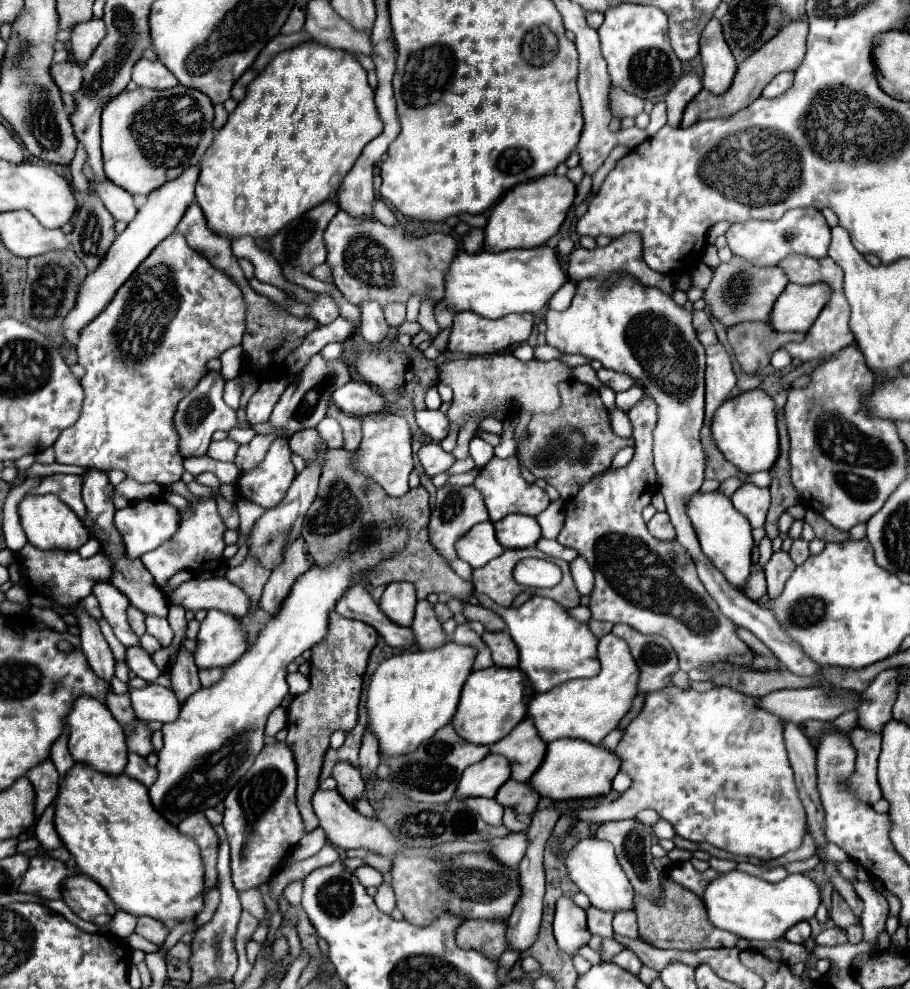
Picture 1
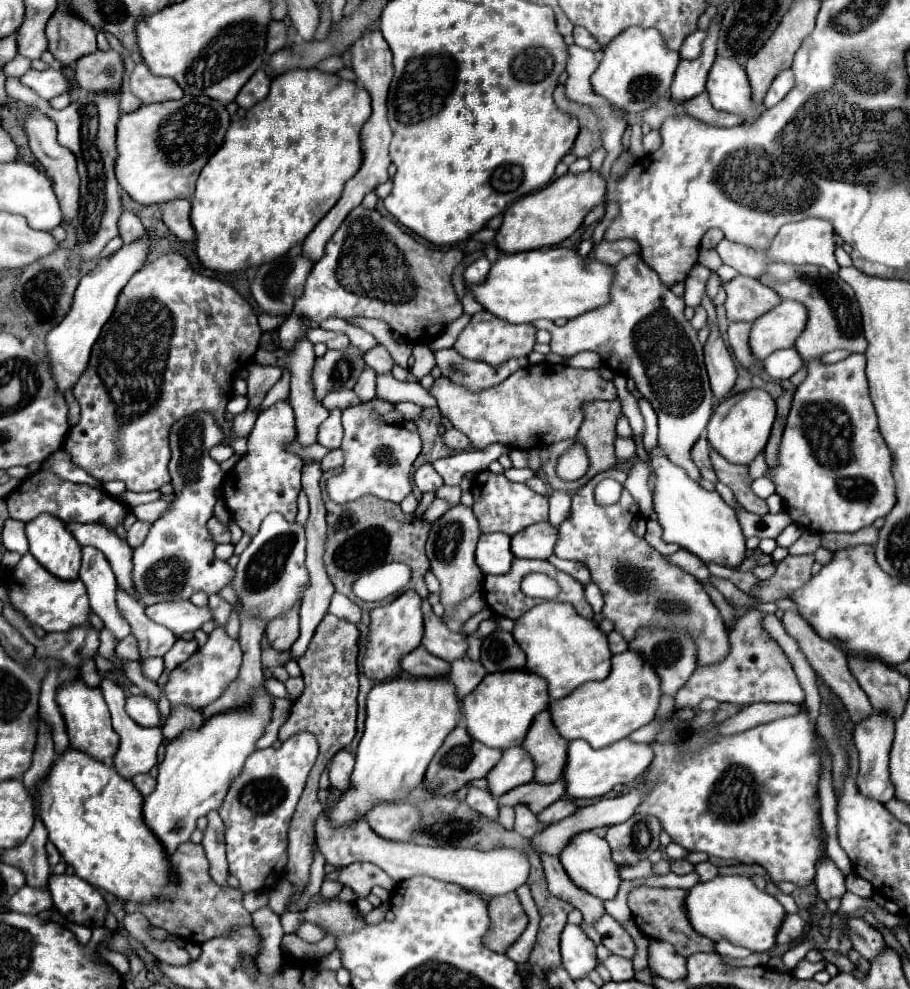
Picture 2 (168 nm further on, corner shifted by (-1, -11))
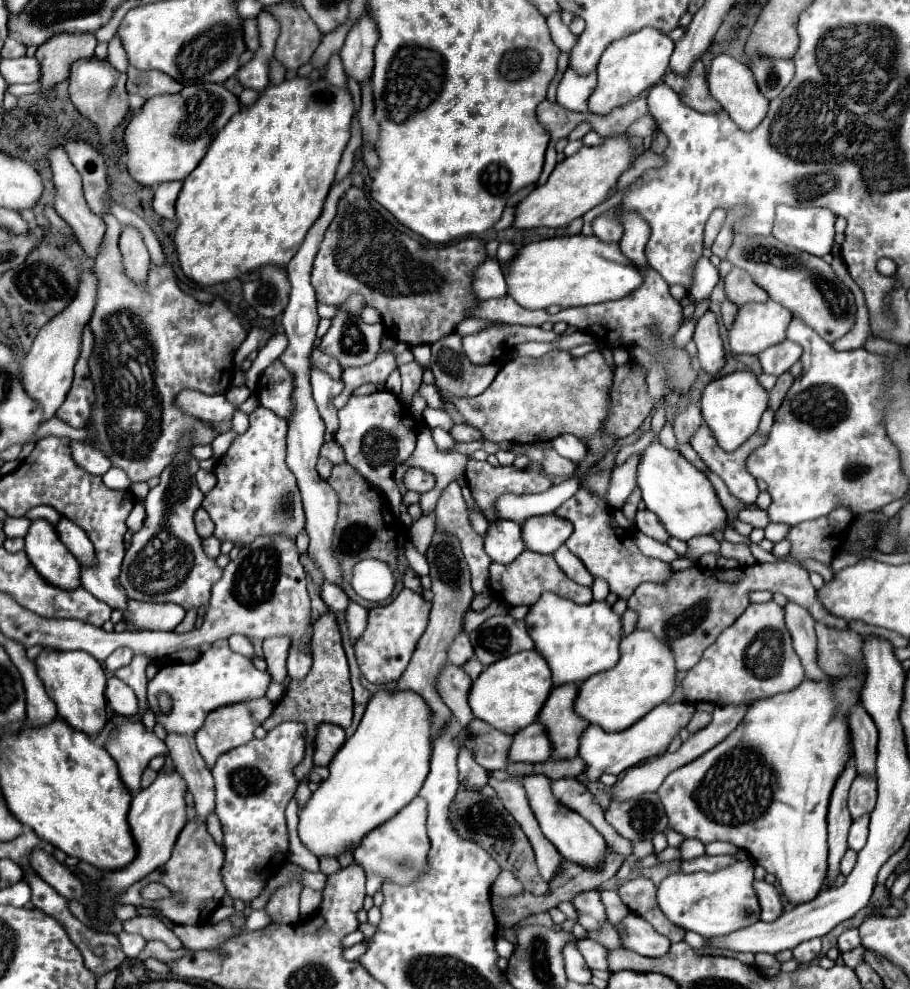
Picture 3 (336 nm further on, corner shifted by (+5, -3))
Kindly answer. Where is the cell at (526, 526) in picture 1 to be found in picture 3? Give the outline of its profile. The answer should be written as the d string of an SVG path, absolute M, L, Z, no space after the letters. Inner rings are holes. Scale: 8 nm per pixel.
M554 513L526 519L526 523L522 525L522 537L526 547L538 553L554 553L560 545L566 543L572 531L572 523Z

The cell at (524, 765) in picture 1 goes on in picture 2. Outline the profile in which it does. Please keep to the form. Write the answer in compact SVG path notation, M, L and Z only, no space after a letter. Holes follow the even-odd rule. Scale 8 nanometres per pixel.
M548 711L536 715L522 743L522 749L528 751L536 765L536 783L554 783L562 777L562 769L566 763L566 747L568 743L564 743L564 739L556 735Z

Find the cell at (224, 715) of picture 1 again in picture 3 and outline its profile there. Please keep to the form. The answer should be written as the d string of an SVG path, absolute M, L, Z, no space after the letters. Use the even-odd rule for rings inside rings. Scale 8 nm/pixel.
M176 771L170 773L158 773L158 779L148 787L138 791L132 797L130 811L128 811L128 825L136 843L136 857L132 863L128 863L122 869L114 871L104 871L102 877L98 879L100 887L100 911L98 917L106 923L112 923L116 919L114 909L120 903L120 895L134 883L142 881L146 875L152 871L160 869L172 853L172 847L178 839L178 833L186 825L186 801L184 801L186 785L182 783L182 777Z

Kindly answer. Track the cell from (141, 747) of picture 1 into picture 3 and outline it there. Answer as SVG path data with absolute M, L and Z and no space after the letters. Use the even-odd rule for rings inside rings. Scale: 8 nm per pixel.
M116 715L118 729L110 737L106 751L116 759L120 779L130 793L140 791L140 779L150 759L168 755L168 747L164 741L144 729L142 723L130 723L128 719Z

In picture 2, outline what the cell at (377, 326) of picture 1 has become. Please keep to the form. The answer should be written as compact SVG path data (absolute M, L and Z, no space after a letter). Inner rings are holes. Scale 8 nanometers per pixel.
M378 343L376 347L372 347L370 351L364 353L364 361L366 361L366 365L370 365L376 373L392 371L392 365L394 365L388 349L386 349L384 345L380 345L380 343Z

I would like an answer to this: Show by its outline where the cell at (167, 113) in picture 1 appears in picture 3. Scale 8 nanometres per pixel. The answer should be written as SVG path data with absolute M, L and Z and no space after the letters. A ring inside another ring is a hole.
M214 83L190 85L176 95L160 95L146 101L124 133L128 173L148 187L164 181L184 181L202 161L216 133L238 111L238 97L224 85Z

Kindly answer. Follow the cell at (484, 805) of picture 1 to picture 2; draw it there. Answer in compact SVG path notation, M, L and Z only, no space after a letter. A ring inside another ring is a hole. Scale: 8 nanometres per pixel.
M470 787L468 789L468 795L466 795L466 803L470 805L470 809L478 811L480 815L488 817L490 821L496 821L498 819L498 803L496 799L486 791L486 789L476 789L476 787Z

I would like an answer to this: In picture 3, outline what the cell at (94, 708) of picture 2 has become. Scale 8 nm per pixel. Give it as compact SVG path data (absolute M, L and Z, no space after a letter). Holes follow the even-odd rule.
M44 649L34 659L34 665L38 677L44 681L50 699L56 701L58 715L64 721L68 721L74 729L94 739L106 723L106 699L104 699L106 675L102 665L86 651L56 651L56 649Z

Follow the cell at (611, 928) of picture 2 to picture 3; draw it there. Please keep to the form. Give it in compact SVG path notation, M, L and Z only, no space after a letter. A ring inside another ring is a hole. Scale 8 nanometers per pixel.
M584 891L578 893L572 899L572 905L578 911L578 923L586 929L586 931L594 931L600 927L600 923L606 919L606 911L604 905L600 901L598 891Z

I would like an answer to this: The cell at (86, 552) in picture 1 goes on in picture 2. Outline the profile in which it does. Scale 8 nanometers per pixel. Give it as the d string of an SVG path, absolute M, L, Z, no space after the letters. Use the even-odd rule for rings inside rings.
M84 547L80 579L86 585L92 611L102 619L104 627L110 629L120 641L131 634L131 631L116 605L117 582L107 561L104 553L100 553L96 547Z

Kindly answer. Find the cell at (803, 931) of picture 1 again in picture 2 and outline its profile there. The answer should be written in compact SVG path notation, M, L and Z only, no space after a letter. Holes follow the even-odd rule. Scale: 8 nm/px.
M788 913L780 931L778 931L778 937L776 937L778 943L786 945L786 943L792 943L792 941L800 939L804 935L804 927L806 927L806 923L798 913Z

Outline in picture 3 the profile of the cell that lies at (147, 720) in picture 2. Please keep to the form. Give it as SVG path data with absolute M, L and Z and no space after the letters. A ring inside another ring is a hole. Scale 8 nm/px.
M110 677L106 685L106 699L114 713L118 715L134 715L138 711L138 699L134 691L122 683L118 677Z

